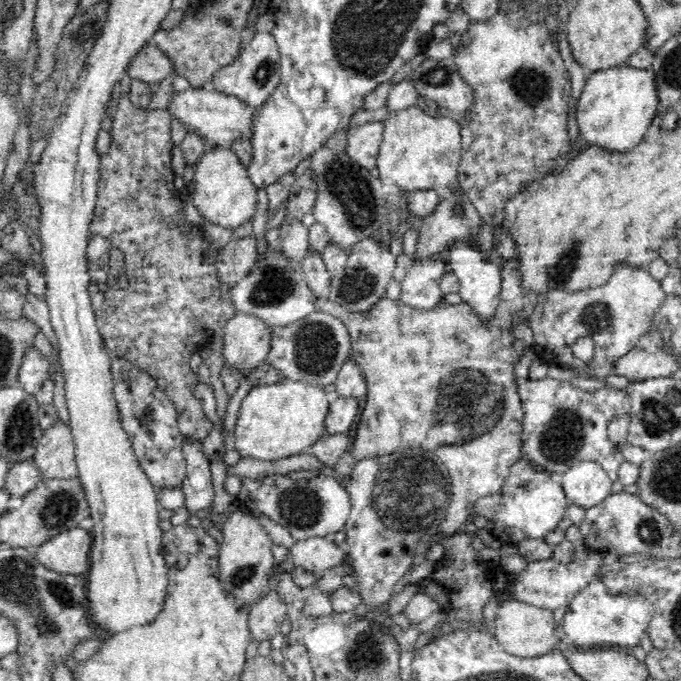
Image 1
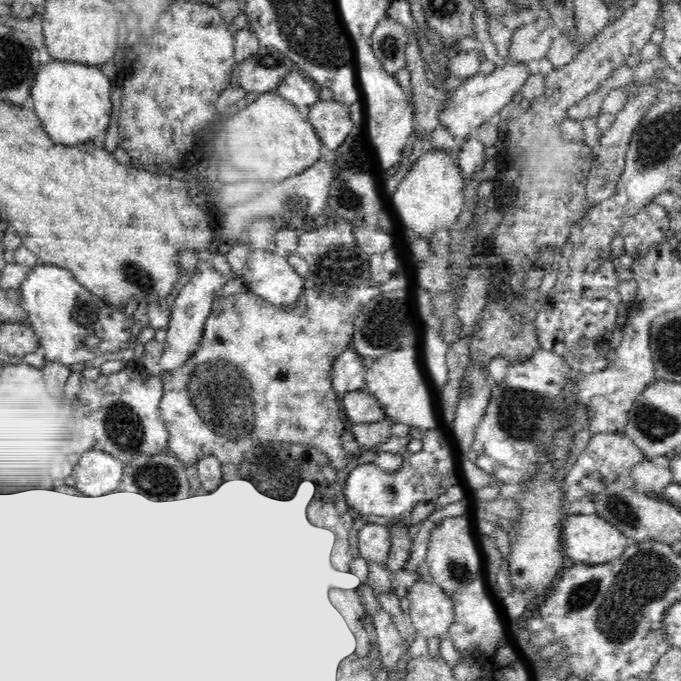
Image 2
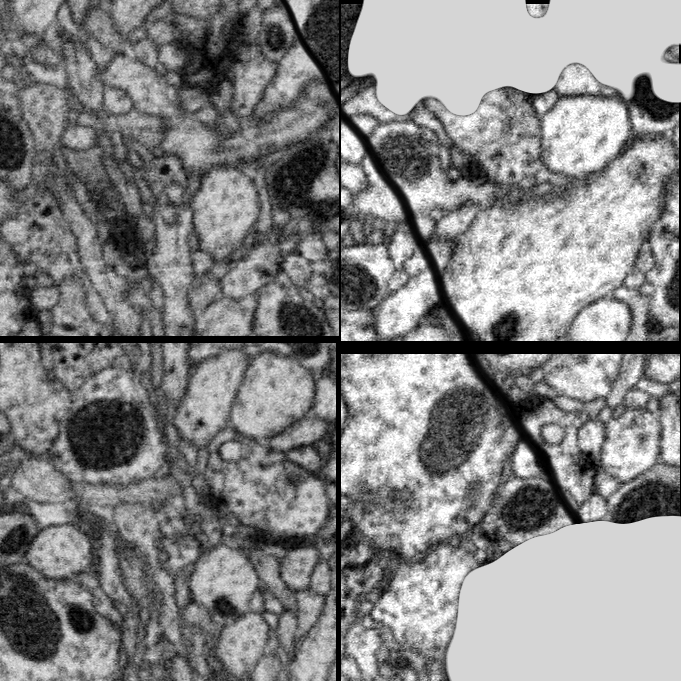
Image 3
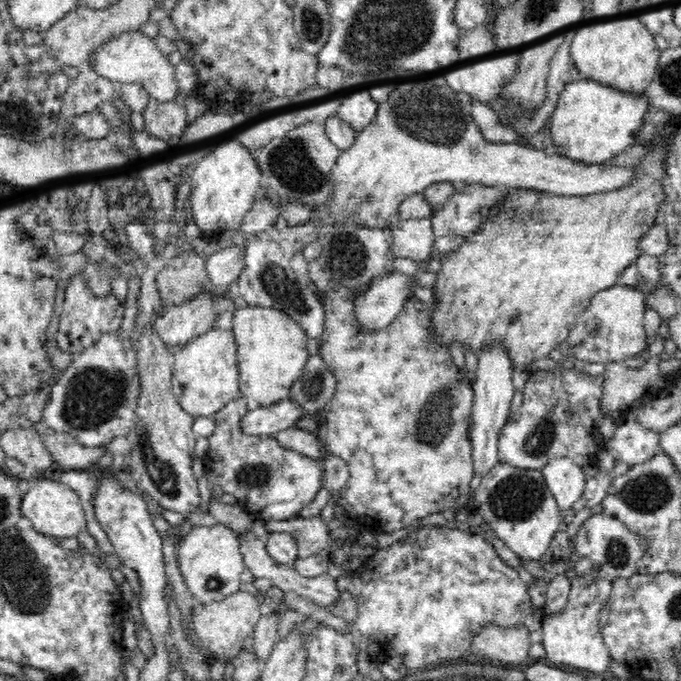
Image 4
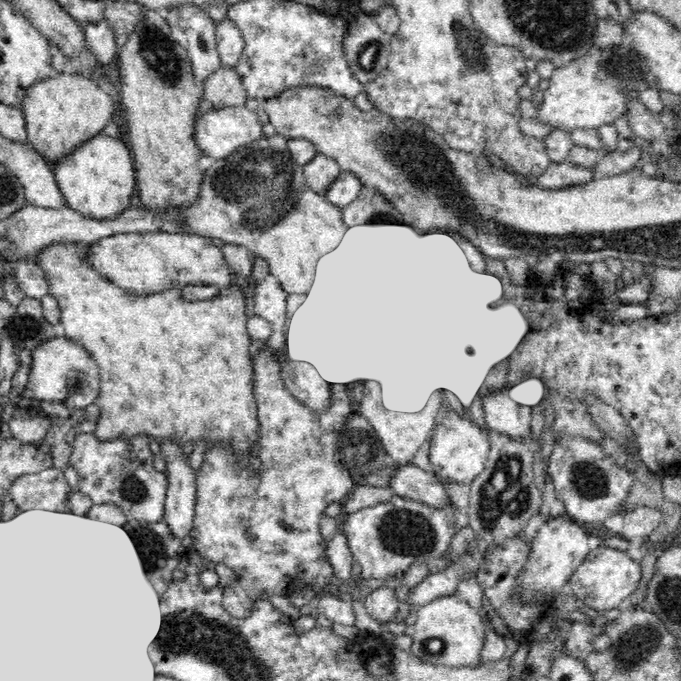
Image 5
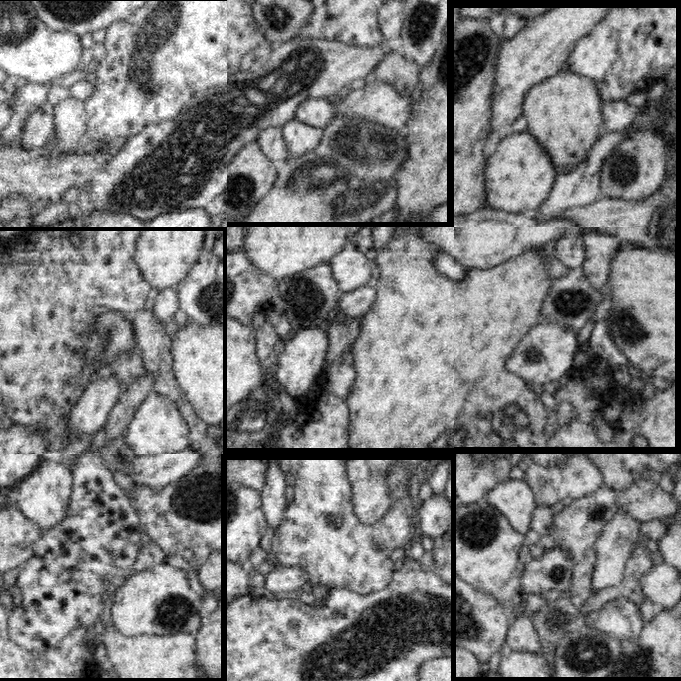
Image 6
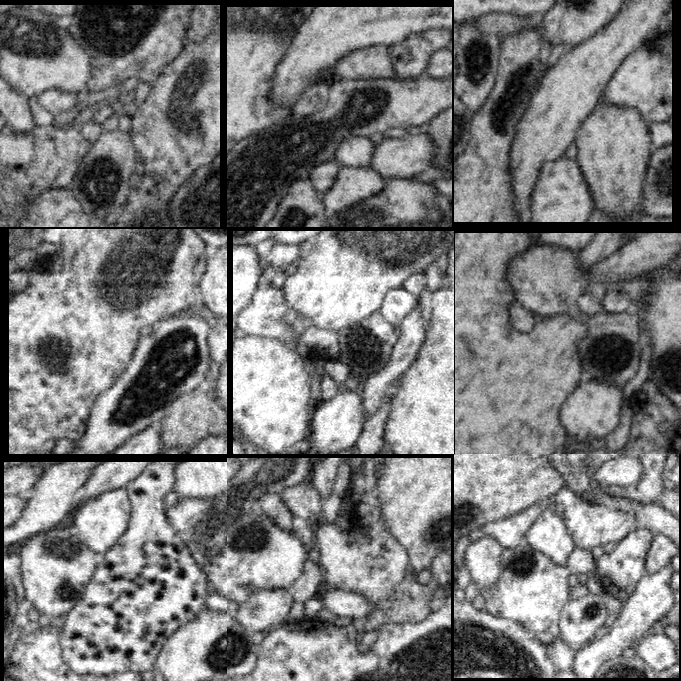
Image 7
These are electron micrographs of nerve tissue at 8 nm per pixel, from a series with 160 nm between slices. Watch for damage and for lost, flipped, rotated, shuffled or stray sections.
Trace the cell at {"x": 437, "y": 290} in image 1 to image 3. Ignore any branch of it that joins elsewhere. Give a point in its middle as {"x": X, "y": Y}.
{"x": 401, "y": 312}

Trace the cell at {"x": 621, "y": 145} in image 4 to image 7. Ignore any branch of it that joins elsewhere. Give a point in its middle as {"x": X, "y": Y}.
{"x": 562, "y": 203}

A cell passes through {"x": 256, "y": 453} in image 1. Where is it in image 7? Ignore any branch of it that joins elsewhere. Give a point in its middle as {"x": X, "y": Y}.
{"x": 265, "y": 388}

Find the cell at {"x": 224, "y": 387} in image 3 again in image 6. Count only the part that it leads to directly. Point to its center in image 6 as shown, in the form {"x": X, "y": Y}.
{"x": 159, "y": 429}

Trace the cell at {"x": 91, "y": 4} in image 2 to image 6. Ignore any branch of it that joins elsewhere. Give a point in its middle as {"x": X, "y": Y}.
{"x": 565, "y": 113}

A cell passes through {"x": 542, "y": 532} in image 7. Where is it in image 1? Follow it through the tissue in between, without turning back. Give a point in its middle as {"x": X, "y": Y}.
{"x": 587, "y": 485}

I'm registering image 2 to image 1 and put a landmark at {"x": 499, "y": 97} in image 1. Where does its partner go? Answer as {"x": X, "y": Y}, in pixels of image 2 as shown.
{"x": 180, "y": 80}

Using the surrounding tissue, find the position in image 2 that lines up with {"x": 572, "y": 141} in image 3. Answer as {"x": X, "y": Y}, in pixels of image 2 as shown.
{"x": 97, "y": 118}

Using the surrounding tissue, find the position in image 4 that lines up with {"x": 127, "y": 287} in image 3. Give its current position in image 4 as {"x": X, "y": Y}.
{"x": 135, "y": 243}

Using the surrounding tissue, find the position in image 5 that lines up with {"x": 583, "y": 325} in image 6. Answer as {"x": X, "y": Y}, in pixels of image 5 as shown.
{"x": 39, "y": 352}

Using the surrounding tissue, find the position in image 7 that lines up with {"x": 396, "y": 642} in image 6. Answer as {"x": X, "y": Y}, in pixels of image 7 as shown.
{"x": 446, "y": 671}

